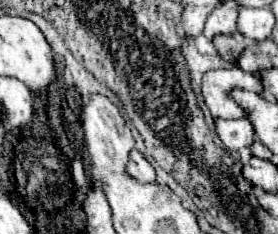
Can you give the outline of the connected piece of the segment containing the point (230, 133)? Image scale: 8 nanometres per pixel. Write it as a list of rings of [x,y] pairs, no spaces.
[[[248,118],[216,120],[216,130],[218,130],[218,136],[228,150],[248,148],[256,140],[256,132],[254,132]]]

